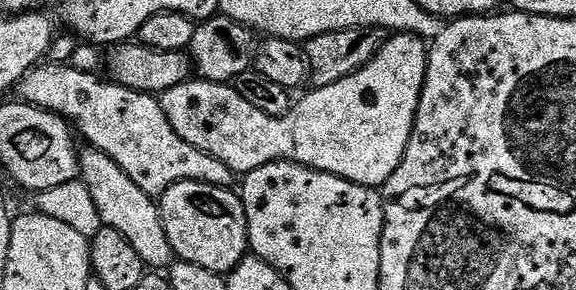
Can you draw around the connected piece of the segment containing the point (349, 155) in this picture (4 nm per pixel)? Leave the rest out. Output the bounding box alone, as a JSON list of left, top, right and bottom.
[161,33,428,188]

